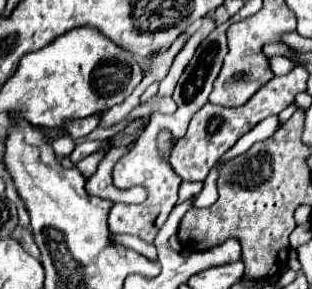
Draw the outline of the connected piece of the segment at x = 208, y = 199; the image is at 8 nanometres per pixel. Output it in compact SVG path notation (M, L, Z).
M216 163L216 167L210 171L210 175L204 179L204 189L194 197L194 207L208 207L212 205L216 199L218 199L218 193L216 193L216 179L220 175L220 167L224 163Z

